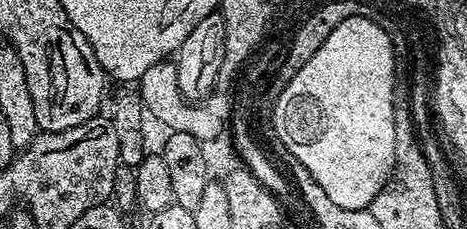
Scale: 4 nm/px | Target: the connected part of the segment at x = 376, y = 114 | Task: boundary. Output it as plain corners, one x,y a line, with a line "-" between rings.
350,17
341,23
337,23
337,27
333,27
333,31
329,31
329,35
323,40
321,47
317,47
313,59
309,59
309,63
302,65
293,76
287,78
287,85
280,90
279,97
273,107
273,127
277,131
277,139
281,139
281,143
285,143
285,147
289,147
289,151
293,151
293,155
297,155
297,159
305,167
305,171
309,171
309,175
313,175
313,179
317,179
317,183
321,183
321,191
325,191
325,195
329,195
329,199
333,199
333,203
337,203
337,207
342,209
367,209
371,200
378,195
381,187
387,181
387,176
390,175
395,162
393,101
389,99
387,37
382,37
379,29
371,29
371,24
369,24
367,18

